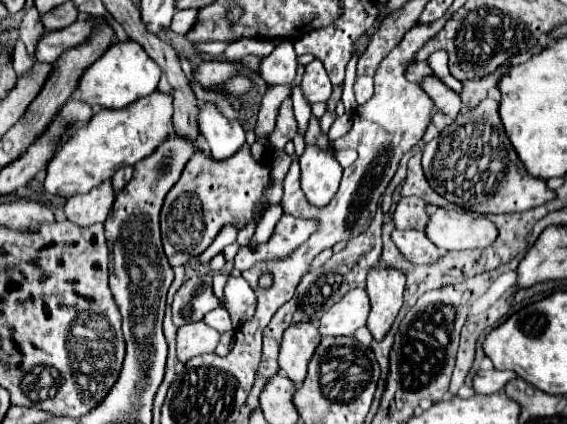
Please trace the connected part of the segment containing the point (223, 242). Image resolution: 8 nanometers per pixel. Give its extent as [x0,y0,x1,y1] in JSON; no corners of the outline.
[198,225,238,263]

